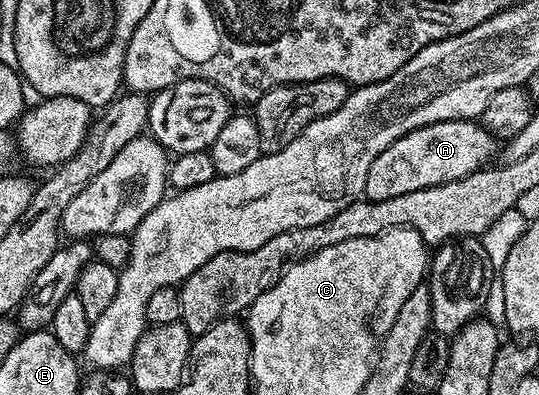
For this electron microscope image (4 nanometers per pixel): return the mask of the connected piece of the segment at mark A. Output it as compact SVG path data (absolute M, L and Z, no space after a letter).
M462 118L429 124L393 140L393 144L369 164L363 194L366 201L376 202L390 200L392 196L405 196L405 192L440 186L442 182L461 180L484 169L494 159L491 158L494 154L496 157L497 140L478 121Z

